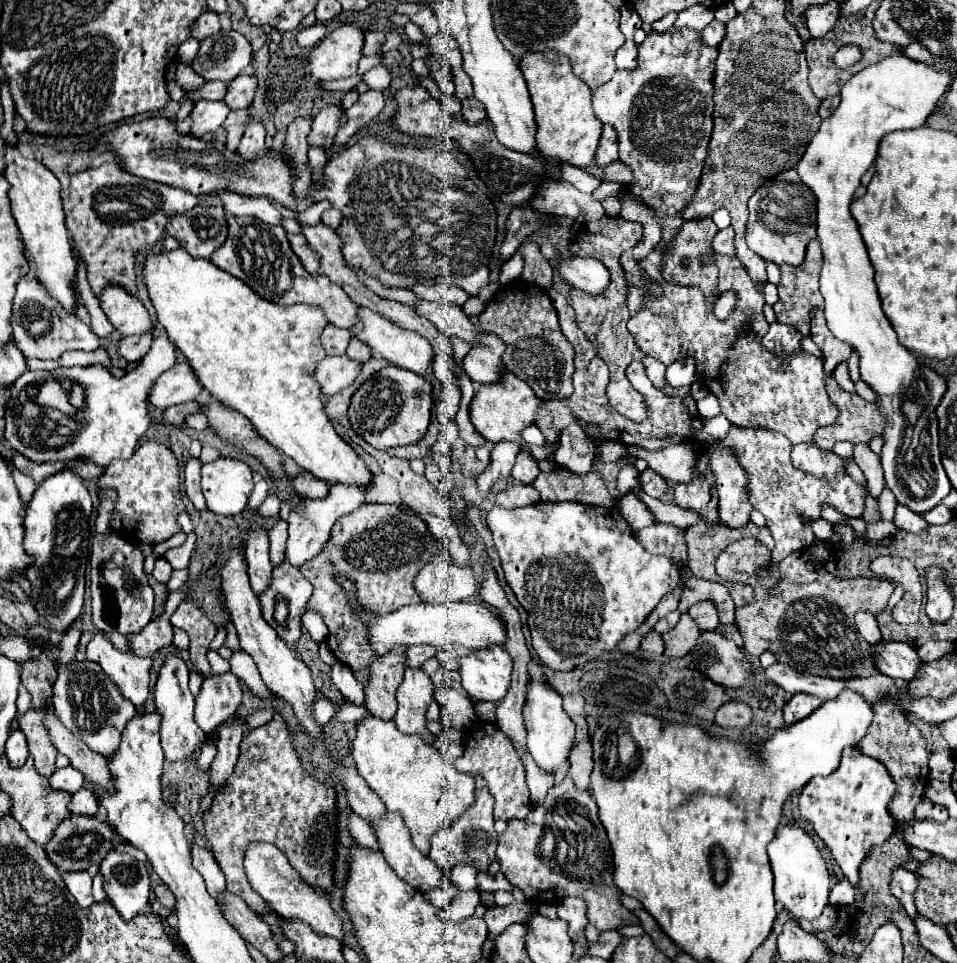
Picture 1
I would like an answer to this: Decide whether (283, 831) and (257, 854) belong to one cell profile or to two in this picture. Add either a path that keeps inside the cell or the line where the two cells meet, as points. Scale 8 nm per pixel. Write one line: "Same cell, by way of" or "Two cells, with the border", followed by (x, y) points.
Two cells, with the border (258, 894), (250, 885), (244, 869), (244, 859), (250, 845), (261, 842), (276, 845), (279, 852), (286, 854), (288, 861), (298, 872)

